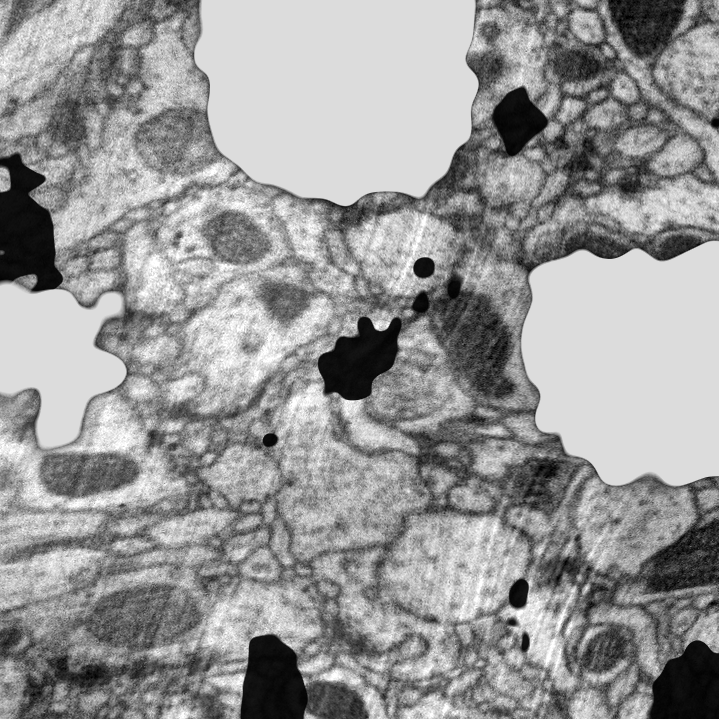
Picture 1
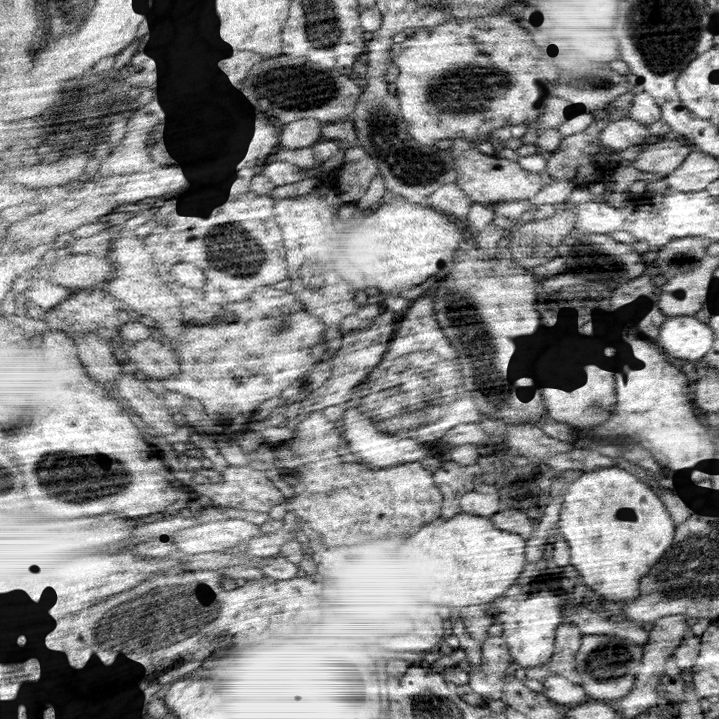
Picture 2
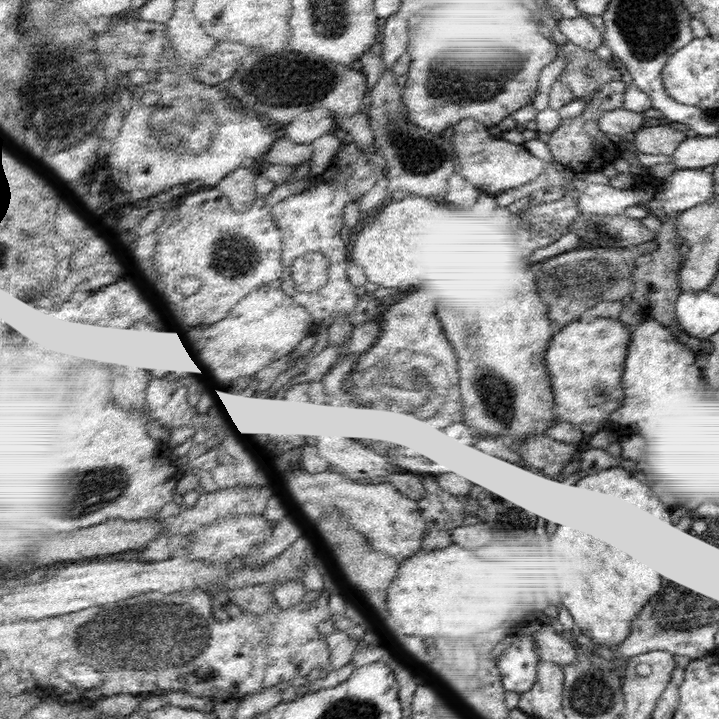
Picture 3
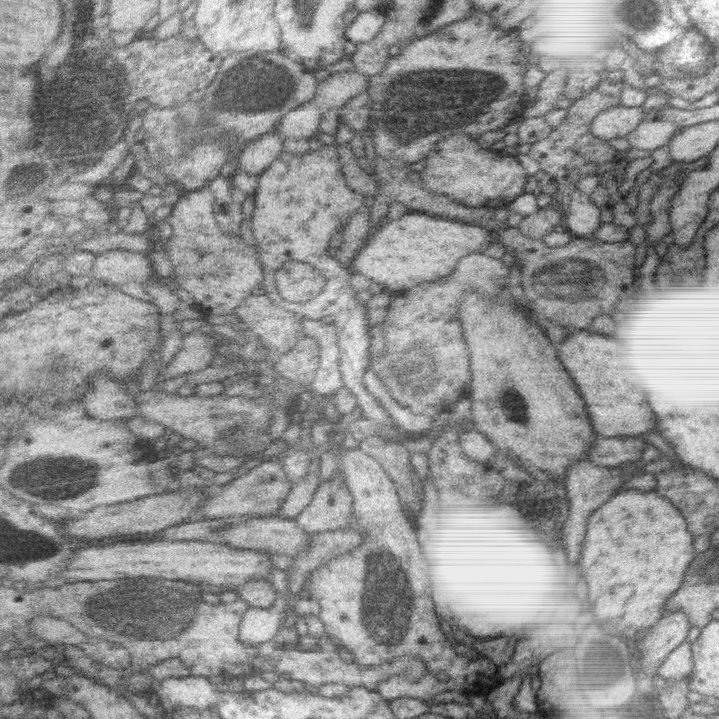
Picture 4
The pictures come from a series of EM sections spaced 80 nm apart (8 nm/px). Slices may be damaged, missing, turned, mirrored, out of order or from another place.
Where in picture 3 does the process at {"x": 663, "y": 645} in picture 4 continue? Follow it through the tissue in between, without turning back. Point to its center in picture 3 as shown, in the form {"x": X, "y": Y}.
{"x": 647, "y": 677}

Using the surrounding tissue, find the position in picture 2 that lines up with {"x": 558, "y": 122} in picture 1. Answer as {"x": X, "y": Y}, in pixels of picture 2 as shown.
{"x": 561, "y": 136}

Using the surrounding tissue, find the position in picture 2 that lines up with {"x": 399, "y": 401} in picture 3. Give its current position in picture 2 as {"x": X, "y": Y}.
{"x": 410, "y": 405}

